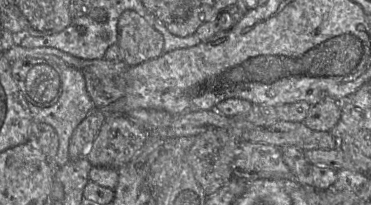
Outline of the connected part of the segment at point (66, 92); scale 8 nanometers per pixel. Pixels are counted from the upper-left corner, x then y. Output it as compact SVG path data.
M59 66L61 70L62 92L58 101L50 107L41 107L28 103L33 118L50 125L57 133L59 139L55 163L61 167L70 160L70 142L76 127L96 108L88 91L84 75L75 68Z

